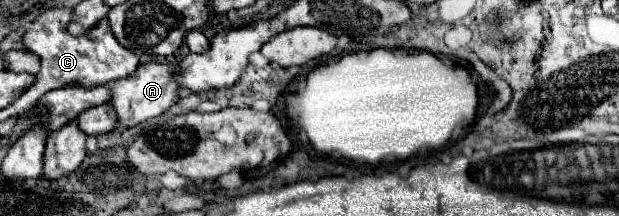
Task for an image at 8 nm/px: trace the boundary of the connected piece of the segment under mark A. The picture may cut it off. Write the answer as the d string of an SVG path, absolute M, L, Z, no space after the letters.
M157 62L141 64L139 70L135 72L135 78L115 80L109 86L111 98L107 104L113 106L113 110L117 114L117 128L133 128L133 126L145 122L149 118L161 116L165 110L169 110L171 104L177 102L179 86L171 78L175 68L177 68L177 64L157 64Z

